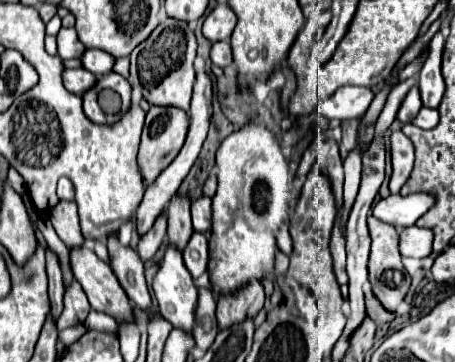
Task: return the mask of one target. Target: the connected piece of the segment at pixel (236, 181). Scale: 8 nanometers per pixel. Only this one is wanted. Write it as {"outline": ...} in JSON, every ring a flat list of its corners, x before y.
{"outline":[[251,120,221,142,215,162,219,168,219,186,213,198,211,232,215,236,217,266,211,272,211,284,219,286,221,294,229,294,251,278,263,280,265,274,275,282,273,256,277,244,273,232,289,218,289,204,295,200,281,146,269,128]]}

